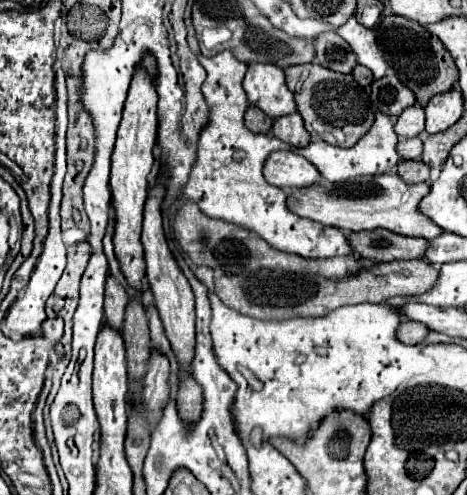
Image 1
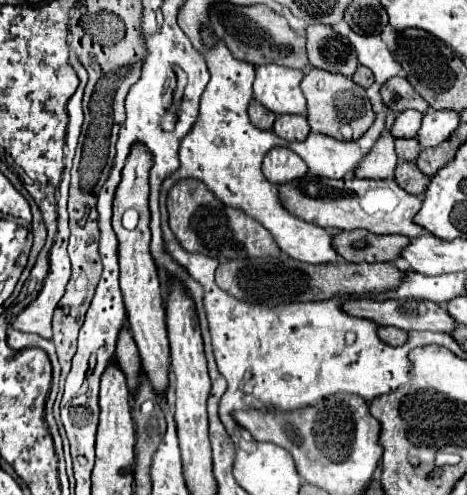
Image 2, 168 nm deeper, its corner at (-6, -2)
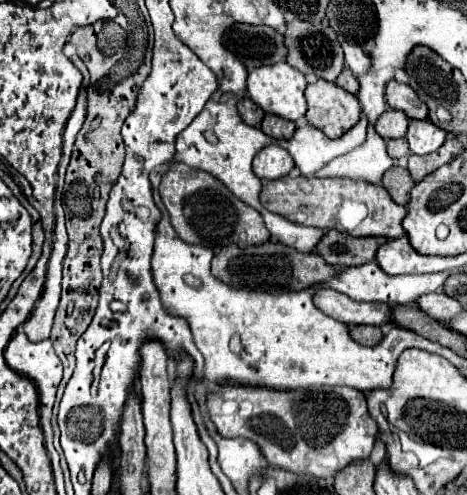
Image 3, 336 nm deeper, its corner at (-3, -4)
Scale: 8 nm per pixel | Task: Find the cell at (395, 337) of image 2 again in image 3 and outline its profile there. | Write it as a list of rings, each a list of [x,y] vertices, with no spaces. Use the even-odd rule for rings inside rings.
[[[350,326],[352,340],[364,346],[374,346],[382,340],[382,332],[378,326]]]

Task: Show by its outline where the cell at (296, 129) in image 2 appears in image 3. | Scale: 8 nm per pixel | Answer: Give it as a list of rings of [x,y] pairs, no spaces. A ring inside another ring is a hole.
[[[266,114],[262,120],[262,132],[272,138],[292,138],[296,124],[274,114]]]

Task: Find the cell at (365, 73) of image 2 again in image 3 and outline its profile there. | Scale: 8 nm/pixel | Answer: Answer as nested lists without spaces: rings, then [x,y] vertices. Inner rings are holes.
[[[346,68],[346,70],[342,70],[340,72],[340,78],[336,78],[336,84],[340,86],[340,88],[344,88],[344,90],[348,90],[348,92],[352,92],[352,94],[356,94],[358,92],[358,80],[356,80],[356,76]]]

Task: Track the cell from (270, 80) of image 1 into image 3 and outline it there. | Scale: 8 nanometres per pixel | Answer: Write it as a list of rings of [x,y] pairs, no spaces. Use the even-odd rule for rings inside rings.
[[[278,62],[270,66],[260,66],[248,74],[248,96],[268,114],[276,114],[280,118],[296,122],[306,114],[306,100],[304,100],[304,90],[306,90],[306,78],[300,74],[300,70],[288,66],[288,62]]]

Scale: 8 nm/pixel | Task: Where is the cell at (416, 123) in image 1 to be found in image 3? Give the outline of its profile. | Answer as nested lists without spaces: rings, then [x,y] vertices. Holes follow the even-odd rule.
[[[386,110],[378,122],[376,122],[376,132],[386,140],[386,138],[402,138],[406,136],[408,130],[408,116],[400,110]]]

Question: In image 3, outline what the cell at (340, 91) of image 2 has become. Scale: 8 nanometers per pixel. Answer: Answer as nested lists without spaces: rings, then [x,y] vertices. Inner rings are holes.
[[[318,80],[306,88],[306,120],[320,128],[328,138],[340,138],[360,118],[360,104],[354,94],[334,82]]]

